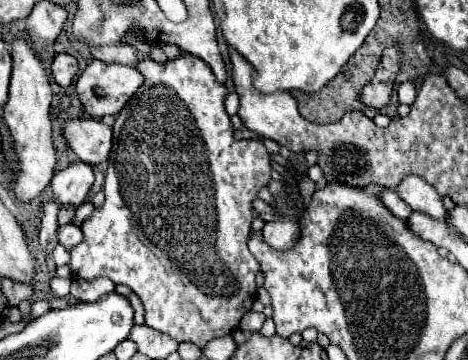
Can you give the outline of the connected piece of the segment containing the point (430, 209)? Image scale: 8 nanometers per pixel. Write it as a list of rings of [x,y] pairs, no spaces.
[[[406,176],[398,184],[396,192],[410,206],[412,212],[420,212],[434,220],[448,222],[448,212],[442,204],[442,198],[426,180],[422,180],[418,176]]]

